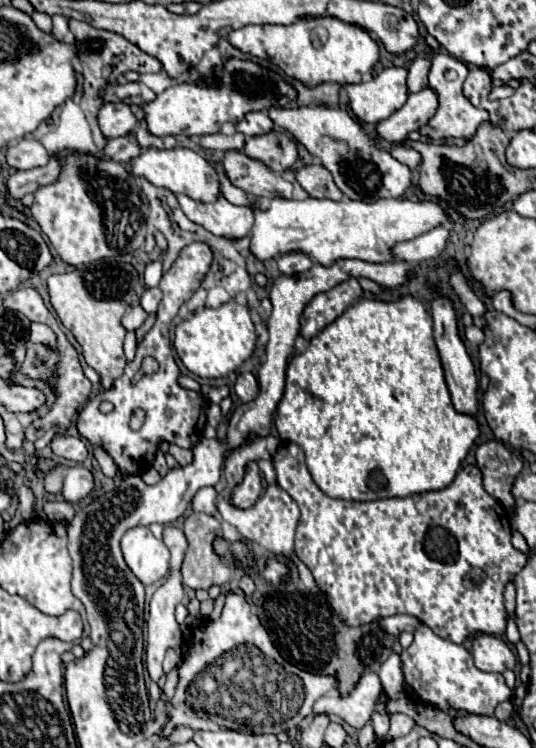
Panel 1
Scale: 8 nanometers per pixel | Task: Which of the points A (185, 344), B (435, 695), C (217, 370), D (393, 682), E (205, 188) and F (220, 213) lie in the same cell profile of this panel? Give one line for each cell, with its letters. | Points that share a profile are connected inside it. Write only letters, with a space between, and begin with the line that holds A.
A C
B
D
E
F

